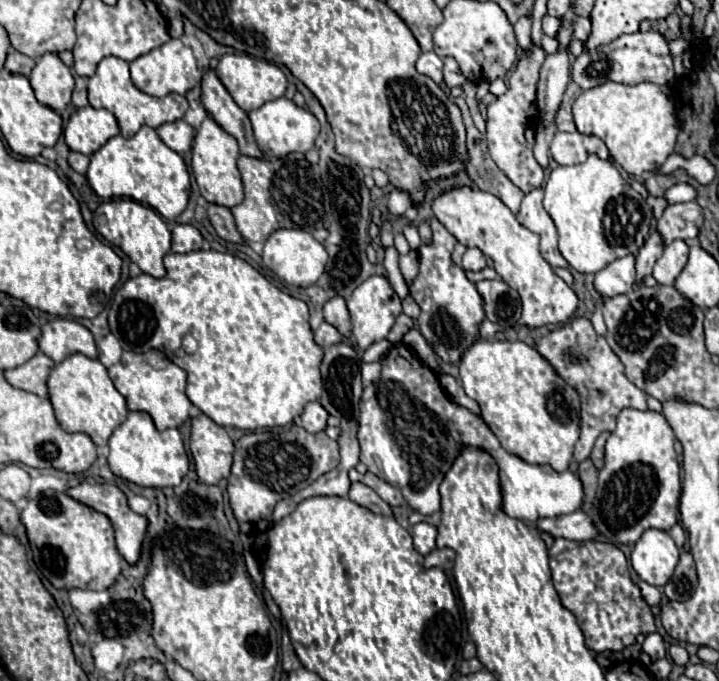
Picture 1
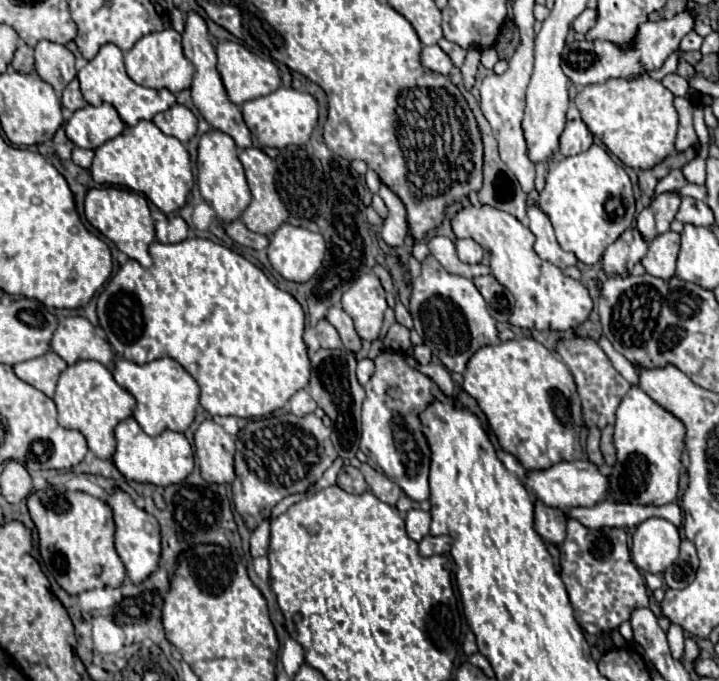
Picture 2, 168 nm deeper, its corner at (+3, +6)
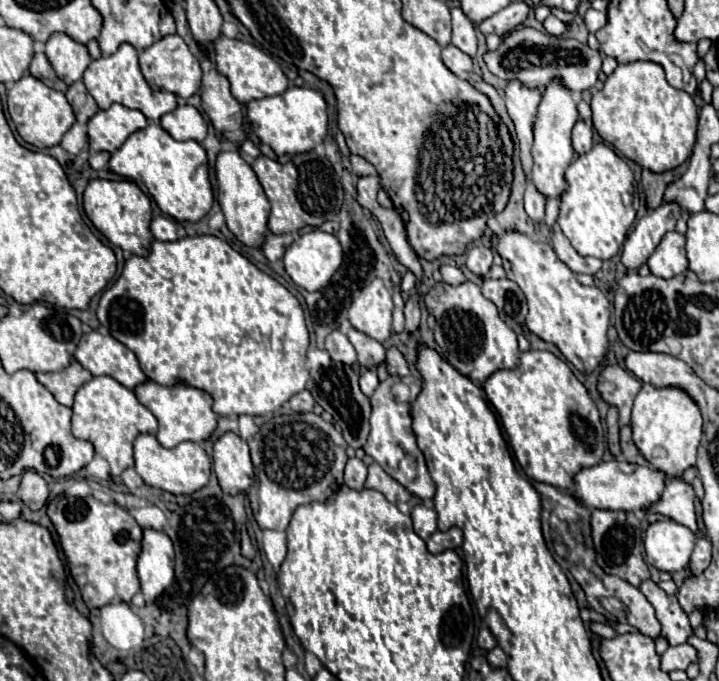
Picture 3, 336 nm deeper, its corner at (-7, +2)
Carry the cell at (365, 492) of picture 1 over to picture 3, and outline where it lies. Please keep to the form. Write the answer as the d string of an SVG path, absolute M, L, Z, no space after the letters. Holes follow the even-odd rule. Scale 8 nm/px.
M348 458L346 462L346 470L344 470L344 482L346 486L354 488L354 490L362 490L364 482L366 482L366 466L360 458Z

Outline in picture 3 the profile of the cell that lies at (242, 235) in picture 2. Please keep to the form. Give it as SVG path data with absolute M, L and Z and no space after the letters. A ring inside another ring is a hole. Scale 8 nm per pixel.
M268 234L266 236L266 244L262 248L262 252L266 254L266 258L270 262L276 262L284 256L286 248L292 244L292 236L290 234L282 234L282 236L276 236L276 234Z

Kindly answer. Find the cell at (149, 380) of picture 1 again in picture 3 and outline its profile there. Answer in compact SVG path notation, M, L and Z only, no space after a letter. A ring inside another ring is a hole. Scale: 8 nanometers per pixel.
M146 382L142 386L138 386L134 390L136 398L140 400L142 406L146 406L158 420L158 442L164 448L174 448L180 442L204 442L212 436L212 432L216 430L218 424L218 416L212 412L212 398L198 390L198 388L190 388L184 384L172 386L172 388L164 388L156 382Z

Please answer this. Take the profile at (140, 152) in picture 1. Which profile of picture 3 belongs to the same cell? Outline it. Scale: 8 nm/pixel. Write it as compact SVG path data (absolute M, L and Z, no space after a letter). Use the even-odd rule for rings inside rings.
M148 124L136 130L110 158L112 172L122 178L142 182L158 208L178 222L198 222L214 204L214 190L210 184L208 156L196 140L178 142L160 124Z

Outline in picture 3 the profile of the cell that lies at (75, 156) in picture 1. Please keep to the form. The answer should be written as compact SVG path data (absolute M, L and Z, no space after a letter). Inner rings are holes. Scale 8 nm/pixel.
M90 152L90 158L88 158L88 162L90 162L90 166L92 166L94 170L106 168L108 160L110 160L110 154L108 154L108 152Z

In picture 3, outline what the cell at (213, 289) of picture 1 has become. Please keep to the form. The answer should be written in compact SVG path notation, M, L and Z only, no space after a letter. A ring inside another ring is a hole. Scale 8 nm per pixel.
M186 236L174 242L152 240L150 254L146 258L130 256L120 278L102 292L96 316L116 340L138 356L148 378L162 386L184 382L202 388L212 396L212 410L220 416L270 414L302 392L310 378L306 370L310 336L298 300L218 236Z

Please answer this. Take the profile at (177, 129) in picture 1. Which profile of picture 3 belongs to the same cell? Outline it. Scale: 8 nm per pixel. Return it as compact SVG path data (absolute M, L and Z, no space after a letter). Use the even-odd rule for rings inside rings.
M180 104L176 110L164 114L160 124L174 140L196 140L196 142L202 142L206 138L208 128L202 114L190 104Z

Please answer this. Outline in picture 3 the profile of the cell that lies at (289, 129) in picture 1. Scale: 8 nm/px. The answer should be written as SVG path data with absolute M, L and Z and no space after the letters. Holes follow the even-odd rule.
M290 86L286 92L270 98L252 100L246 104L246 116L252 124L254 134L268 144L276 156L282 154L304 154L324 142L328 132L328 116L326 116L326 102L320 90Z

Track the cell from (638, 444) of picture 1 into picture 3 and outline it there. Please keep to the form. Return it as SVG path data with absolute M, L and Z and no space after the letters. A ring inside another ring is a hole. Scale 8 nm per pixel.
M644 384L632 408L632 438L652 468L664 470L668 478L682 476L686 468L696 464L696 450L702 438L700 408L688 392L676 386L656 388L652 384Z

